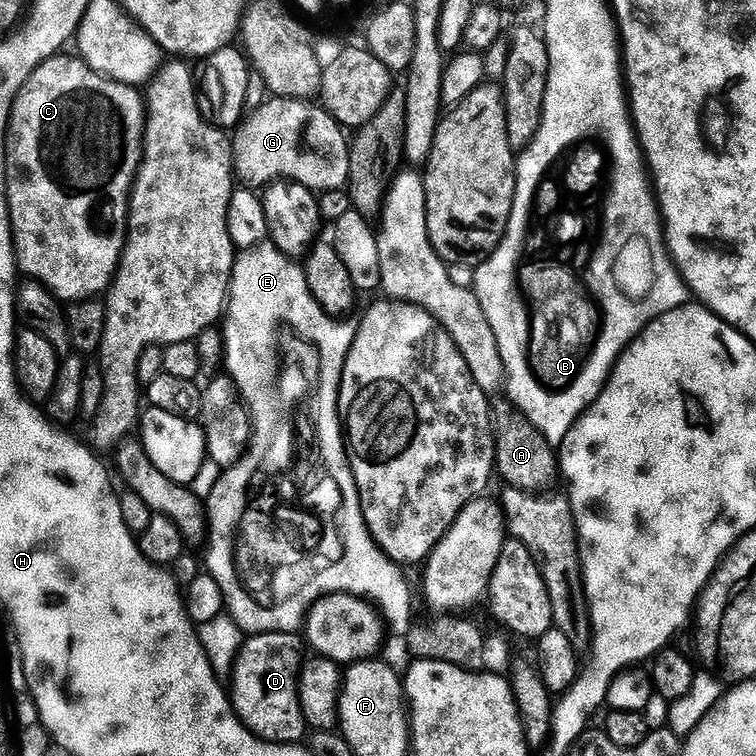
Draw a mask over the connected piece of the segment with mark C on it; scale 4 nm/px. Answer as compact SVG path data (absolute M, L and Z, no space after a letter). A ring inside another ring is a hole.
M57 54L44 60L34 74L24 84L24 89L16 95L10 121L10 147L8 149L8 217L12 220L12 242L16 249L16 267L27 279L45 284L61 302L91 300L107 293L112 287L124 243L128 241L128 202L132 198L132 184L140 159L144 157L144 121L146 100L130 84L120 84L116 80L98 74L85 61L75 55Z

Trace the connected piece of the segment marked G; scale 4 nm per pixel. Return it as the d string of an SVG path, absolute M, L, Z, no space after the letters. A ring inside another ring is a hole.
M272 98L269 101L269 104L262 105L252 117L249 115L235 129L236 136L234 132L231 137L235 175L239 179L241 176L248 184L260 184L259 186L267 186L274 180L297 180L302 186L312 189L317 194L323 194L323 192L330 190L338 191L340 188L338 181L334 180L330 184L326 180L322 181L321 178L326 177L327 174L334 176L338 171L340 174L347 173L352 161L349 137L344 137L343 131L334 136L333 130L327 128L320 121L329 119L328 112L323 106L317 106L315 103L312 105L312 102L308 100L290 100L287 98Z

